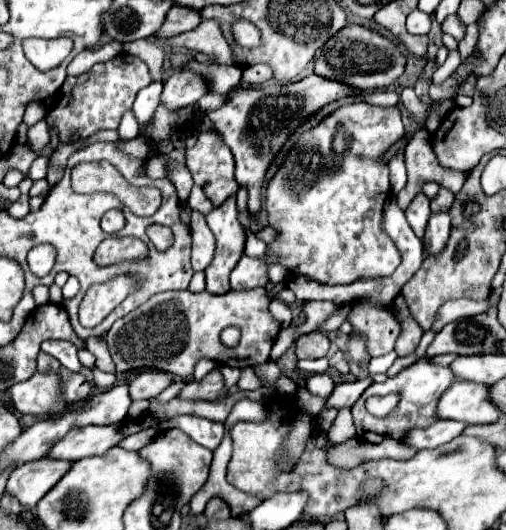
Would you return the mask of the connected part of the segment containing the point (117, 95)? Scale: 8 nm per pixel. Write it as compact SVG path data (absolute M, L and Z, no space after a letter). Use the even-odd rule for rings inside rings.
M120 53L106 63L96 63L88 73L78 77L66 77L64 85L56 93L52 109L46 111L46 123L56 127L62 143L82 141L102 129L118 129L122 115L132 109L136 93L152 83L148 65L130 53ZM68 129L76 129L76 137L68 137Z

